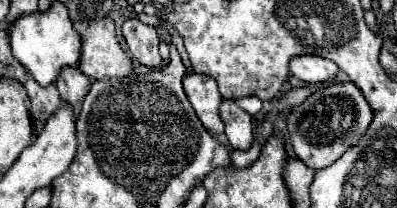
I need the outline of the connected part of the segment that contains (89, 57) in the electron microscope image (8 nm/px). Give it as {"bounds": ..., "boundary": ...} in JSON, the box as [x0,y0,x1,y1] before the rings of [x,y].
{"bounds":[75,17,133,79],"boundary":[[[111,17],[77,21],[75,29],[81,33],[83,41],[79,69],[85,75],[91,79],[109,79],[133,73],[133,61],[121,49]]]}

